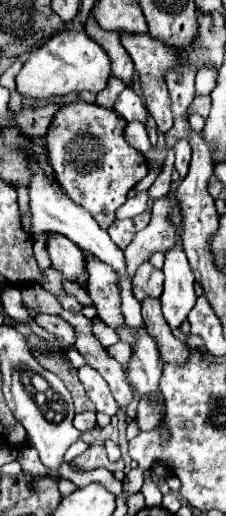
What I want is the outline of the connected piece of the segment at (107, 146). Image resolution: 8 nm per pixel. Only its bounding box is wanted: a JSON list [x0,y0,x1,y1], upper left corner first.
[46,100,148,230]

